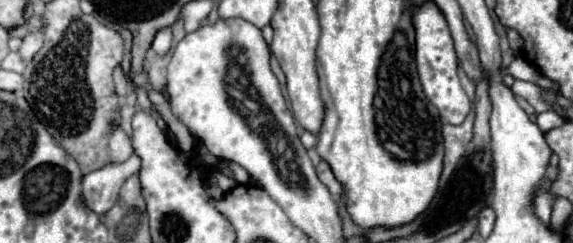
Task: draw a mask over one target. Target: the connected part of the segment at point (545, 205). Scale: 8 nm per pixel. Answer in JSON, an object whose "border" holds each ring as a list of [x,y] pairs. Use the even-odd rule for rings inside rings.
{"border":[[[540,184],[538,194],[536,194],[536,198],[534,198],[534,212],[536,212],[536,216],[538,216],[546,226],[548,226],[548,222],[550,222],[552,200],[554,200],[554,196],[552,196],[548,190],[544,190],[542,184]]]}

